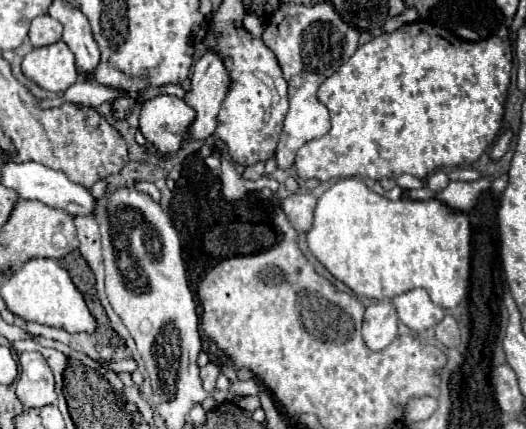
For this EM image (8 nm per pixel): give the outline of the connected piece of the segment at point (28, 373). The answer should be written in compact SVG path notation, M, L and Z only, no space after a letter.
M22 352L20 354L20 374L16 378L16 396L28 408L42 408L48 404L56 404L56 386L54 376L38 352Z

